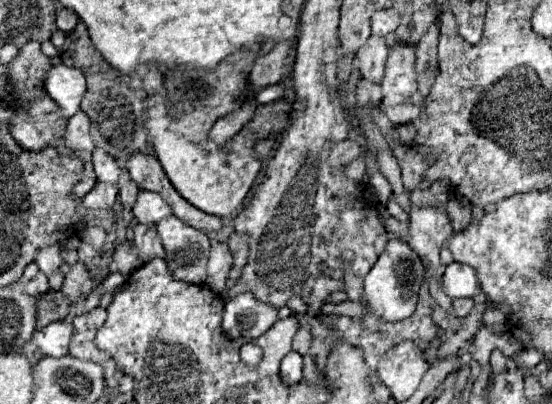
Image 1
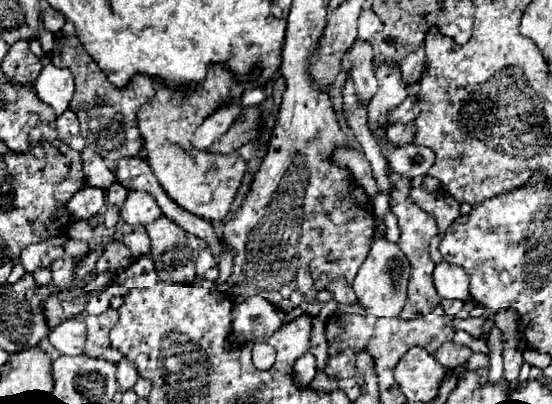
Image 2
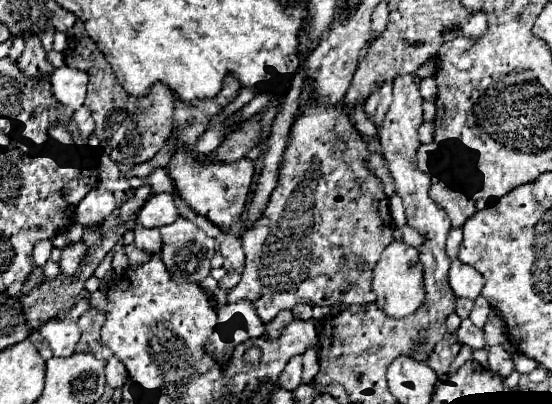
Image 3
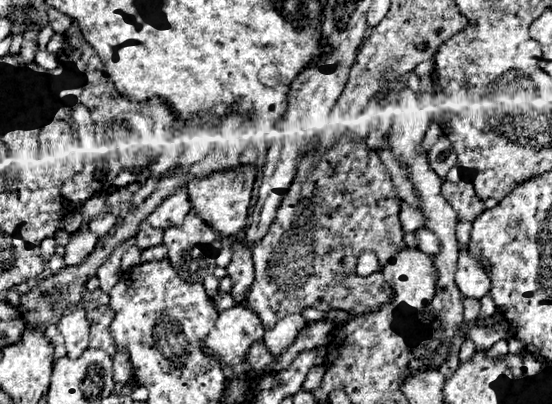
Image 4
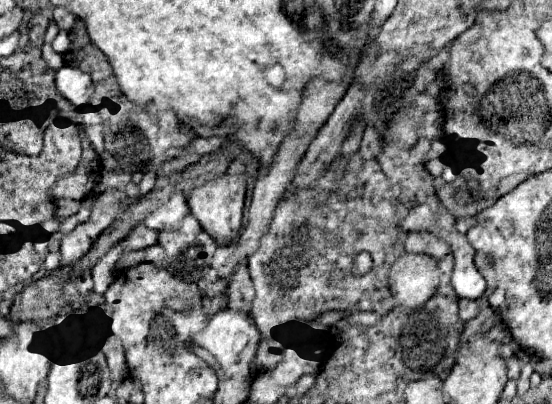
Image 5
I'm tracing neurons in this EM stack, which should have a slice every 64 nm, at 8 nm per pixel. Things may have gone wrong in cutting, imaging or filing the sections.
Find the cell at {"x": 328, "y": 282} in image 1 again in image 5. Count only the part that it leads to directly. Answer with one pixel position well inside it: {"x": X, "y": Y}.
{"x": 300, "y": 388}

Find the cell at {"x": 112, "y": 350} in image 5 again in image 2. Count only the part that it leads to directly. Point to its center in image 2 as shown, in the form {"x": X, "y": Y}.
{"x": 126, "y": 373}

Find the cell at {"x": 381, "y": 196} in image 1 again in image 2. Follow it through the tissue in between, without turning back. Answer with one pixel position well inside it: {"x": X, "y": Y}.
{"x": 356, "y": 160}

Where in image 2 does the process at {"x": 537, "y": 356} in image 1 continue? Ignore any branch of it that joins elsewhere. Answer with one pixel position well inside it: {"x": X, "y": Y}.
{"x": 536, "y": 360}

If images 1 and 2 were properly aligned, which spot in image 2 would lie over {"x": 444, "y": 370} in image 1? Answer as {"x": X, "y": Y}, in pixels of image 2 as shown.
{"x": 456, "y": 370}

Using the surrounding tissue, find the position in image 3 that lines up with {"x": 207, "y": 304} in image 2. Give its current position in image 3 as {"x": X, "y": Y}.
{"x": 195, "y": 304}

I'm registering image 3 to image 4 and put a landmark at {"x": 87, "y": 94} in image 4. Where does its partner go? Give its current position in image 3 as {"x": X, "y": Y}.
{"x": 92, "y": 93}

